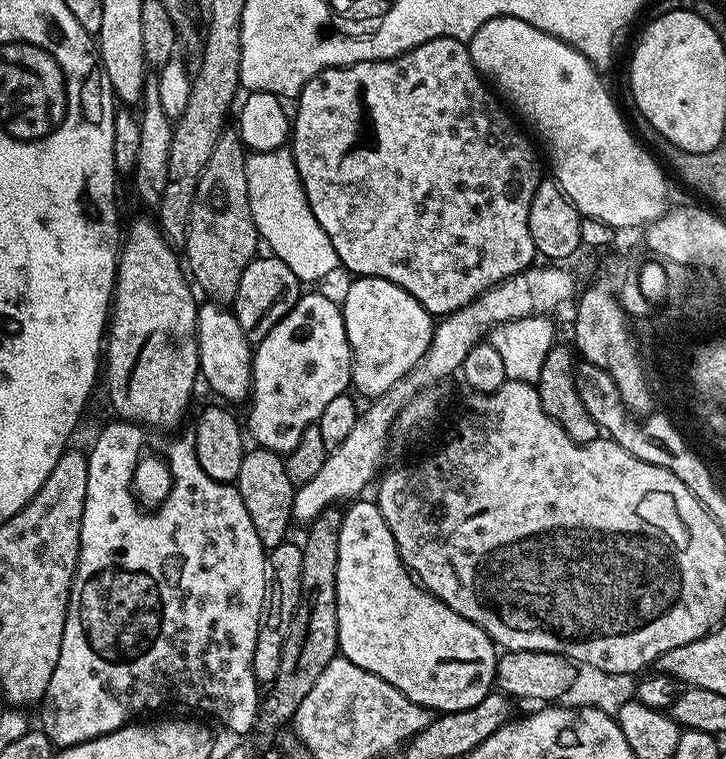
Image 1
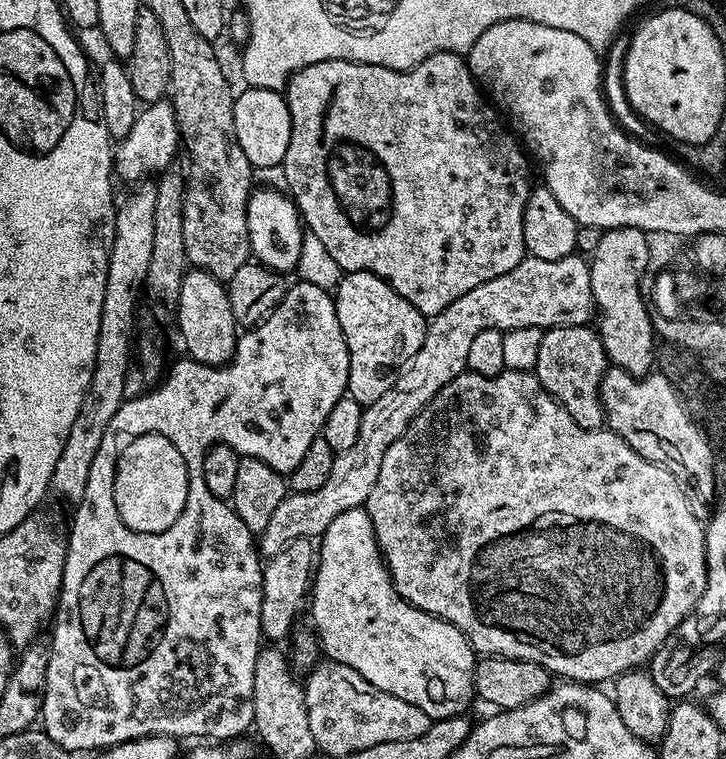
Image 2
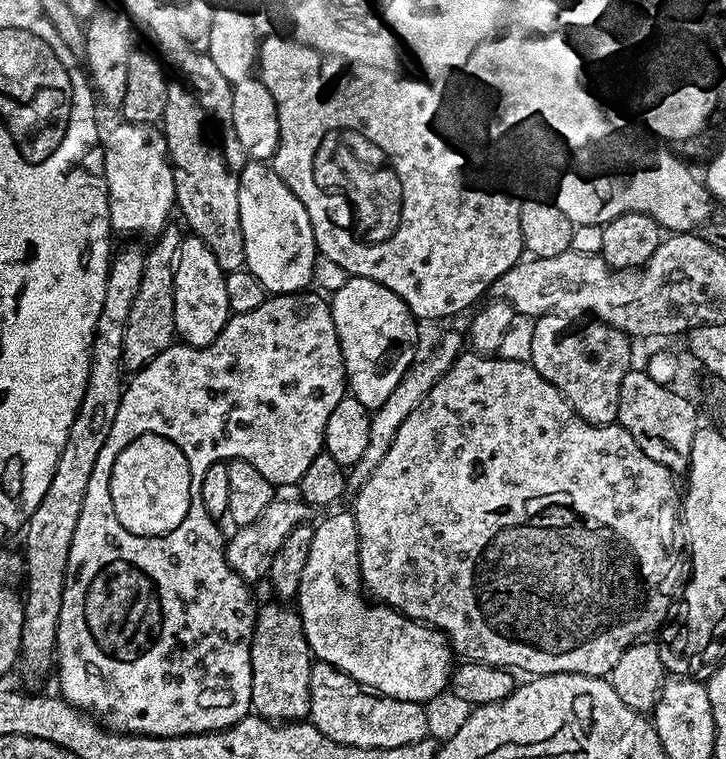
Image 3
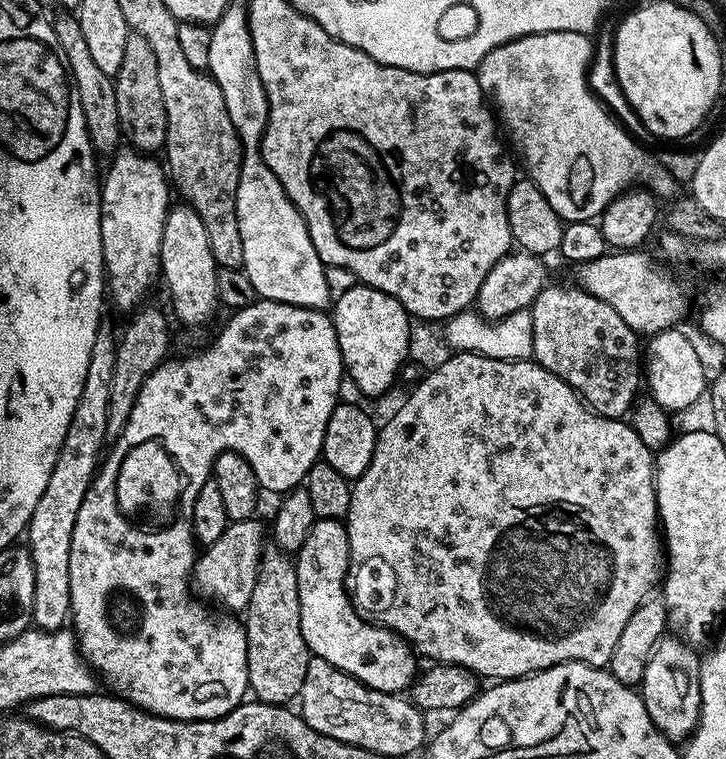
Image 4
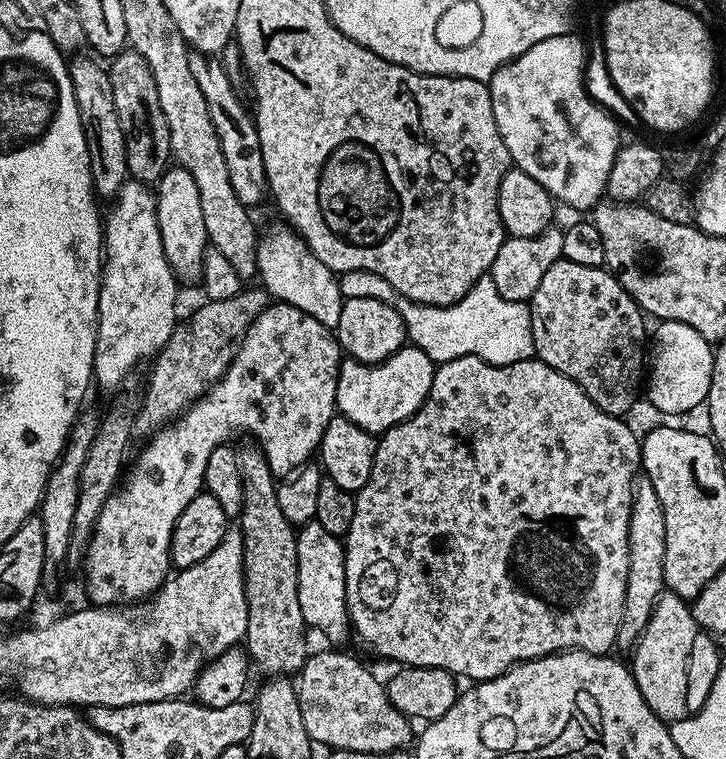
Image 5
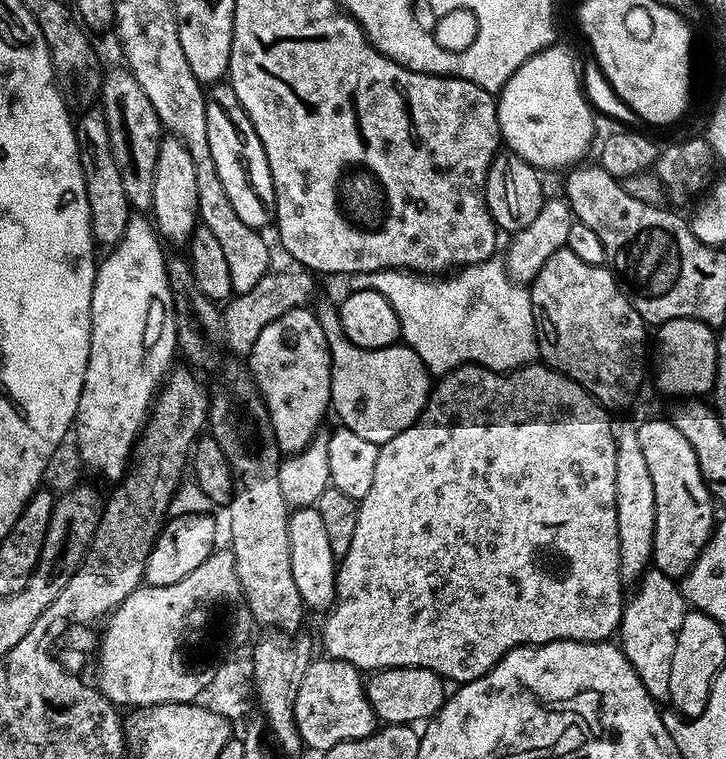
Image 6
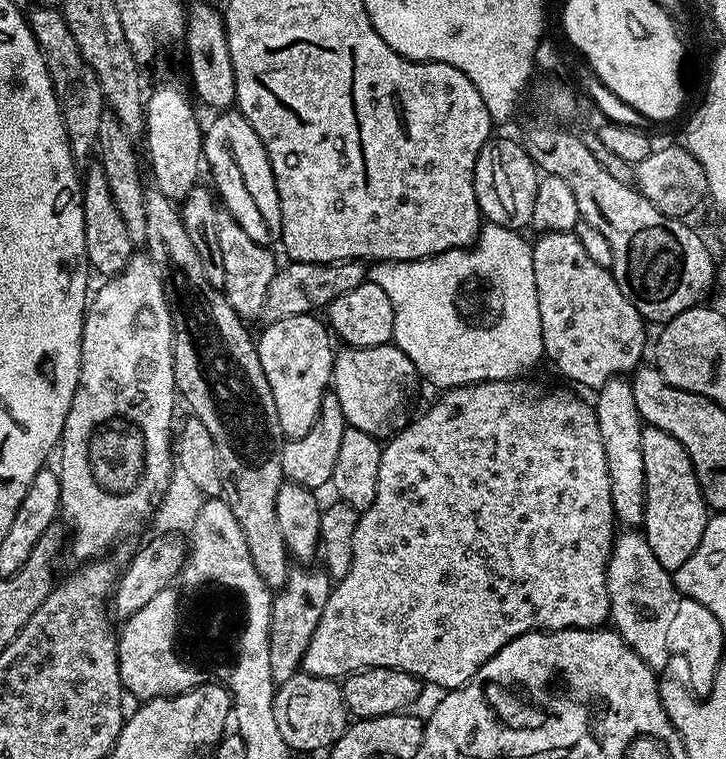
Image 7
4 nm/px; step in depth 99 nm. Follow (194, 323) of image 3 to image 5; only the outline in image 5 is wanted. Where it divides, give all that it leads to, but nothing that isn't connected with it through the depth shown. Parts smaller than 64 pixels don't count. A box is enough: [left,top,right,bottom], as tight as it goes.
[154,166,210,285]

